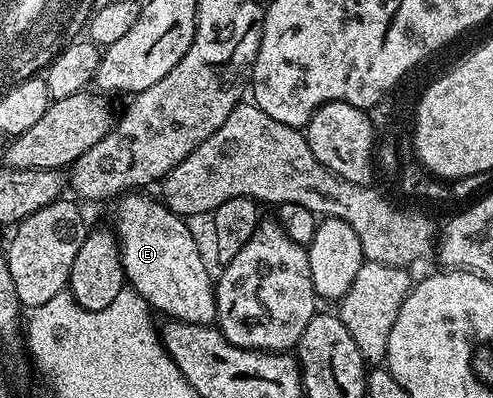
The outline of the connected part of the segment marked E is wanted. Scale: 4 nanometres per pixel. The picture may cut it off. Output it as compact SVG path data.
M125 193L116 200L117 212L113 215L112 226L115 228L115 234L117 236L117 245L121 249L121 268L125 271L125 277L128 286L132 290L138 291L142 297L148 301L150 308L154 312L169 315L170 320L176 321L178 323L203 323L206 325L212 324L217 318L217 292L215 290L215 279L211 274L209 276L209 267L207 264L201 260L201 247L197 244L197 239L193 236L193 231L188 227L186 220L180 215L176 215L172 209L166 207L164 202L160 198L148 199L145 193Z

